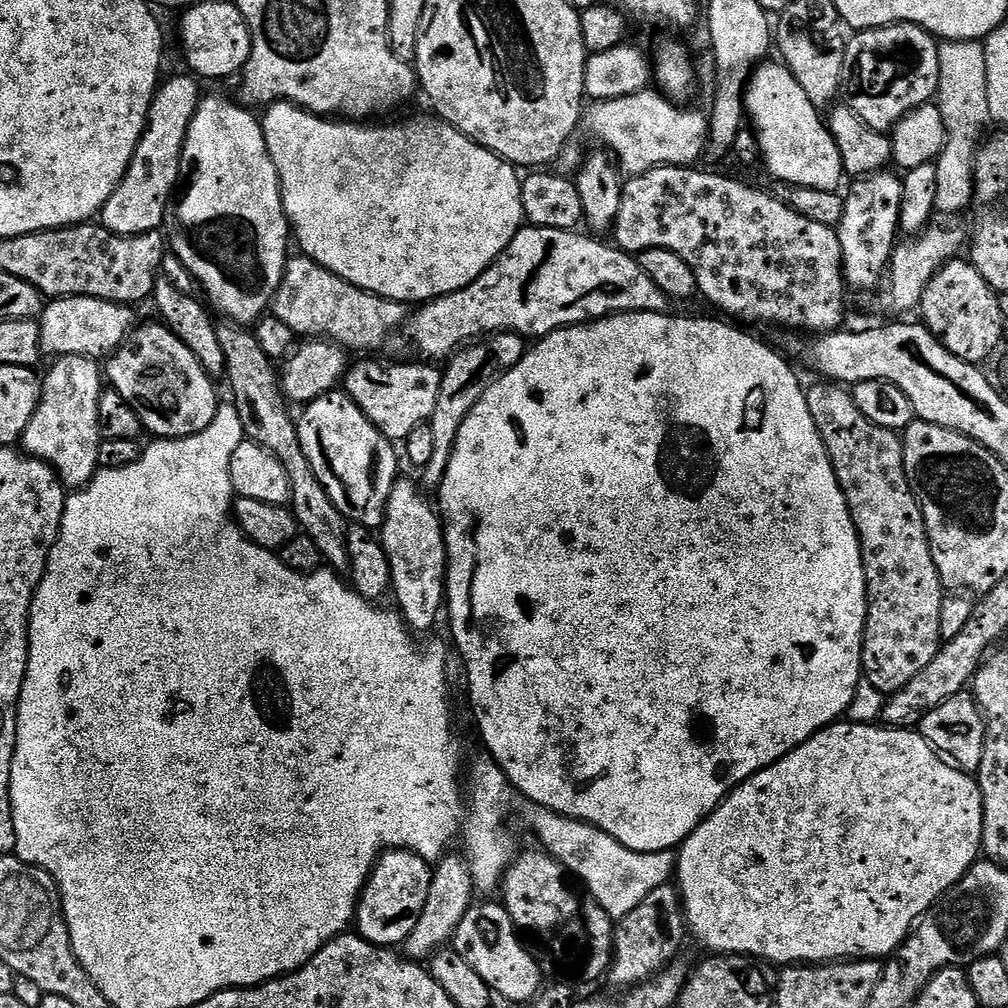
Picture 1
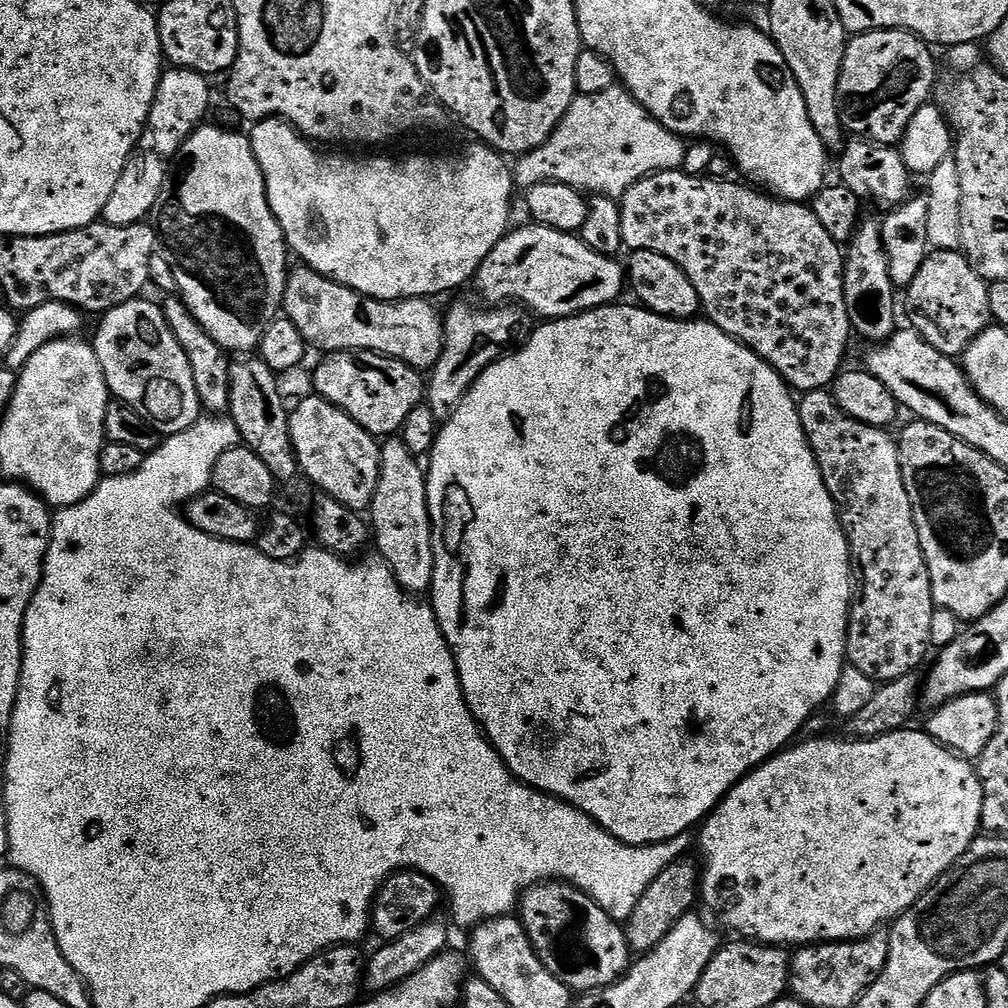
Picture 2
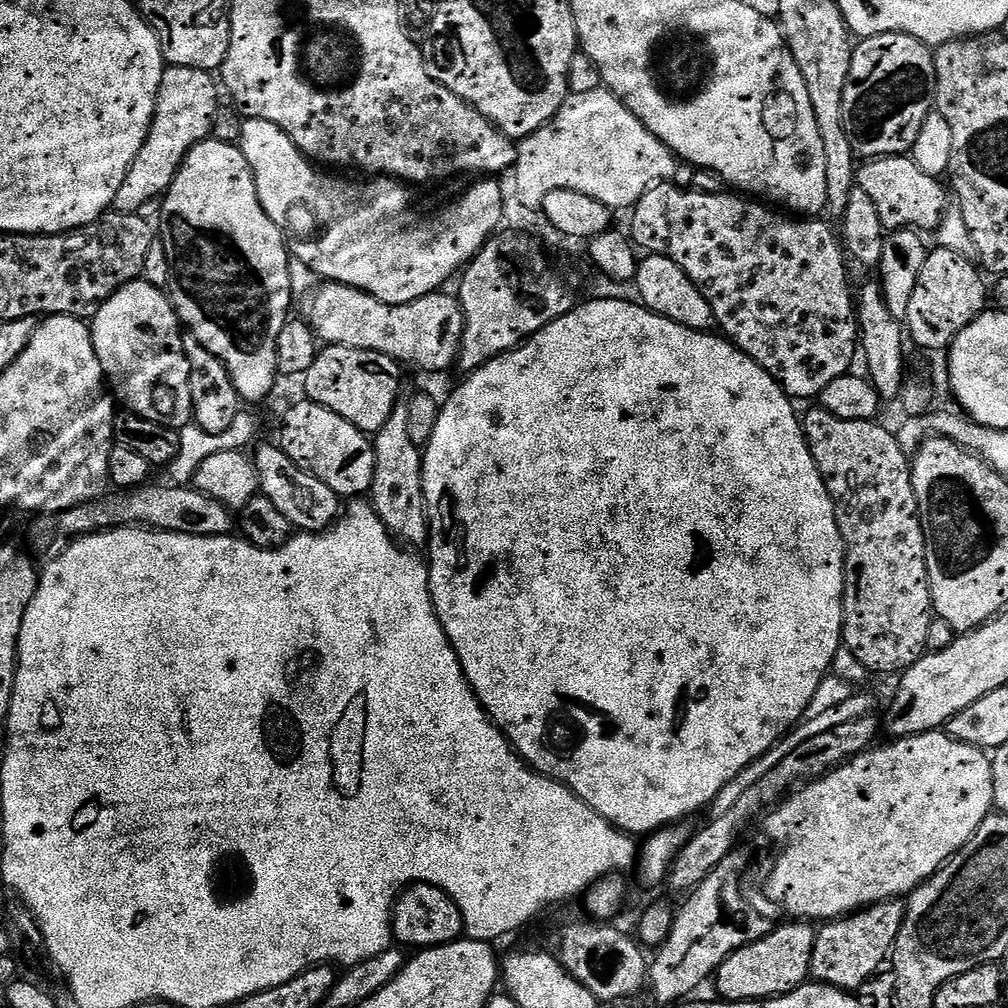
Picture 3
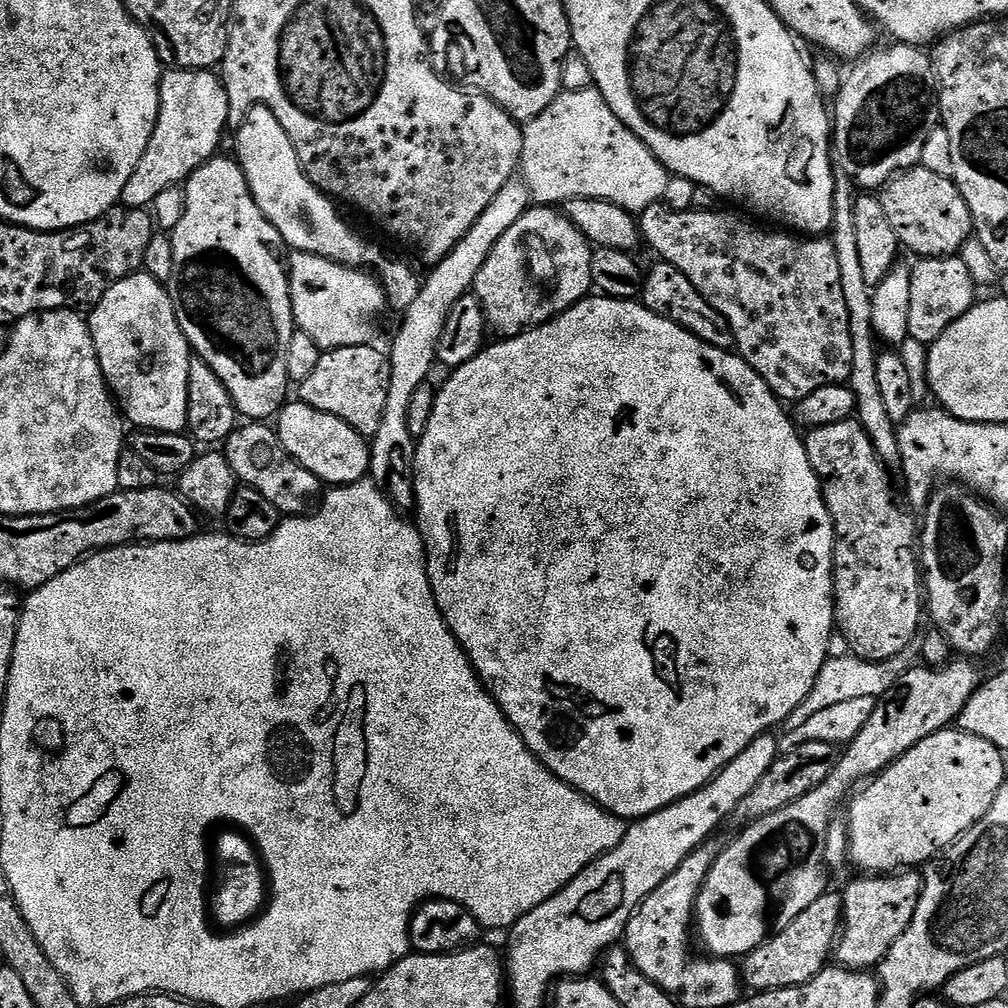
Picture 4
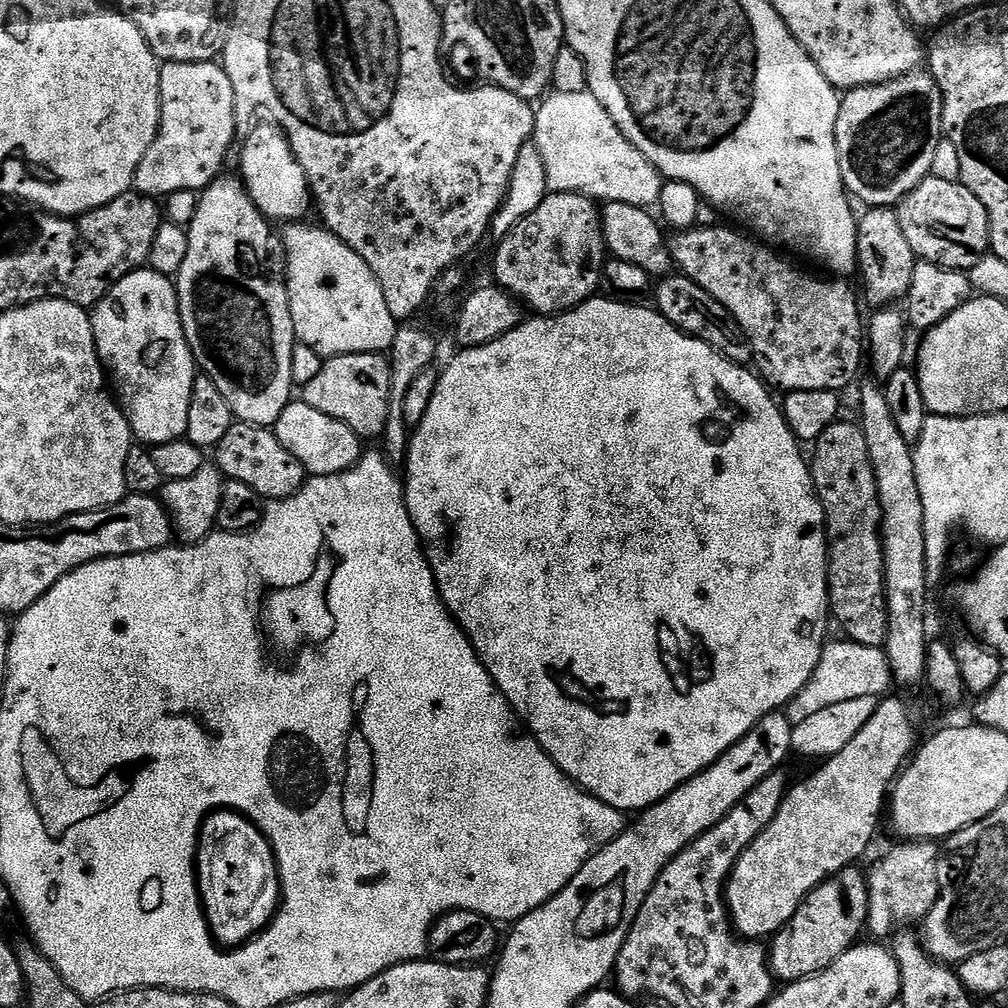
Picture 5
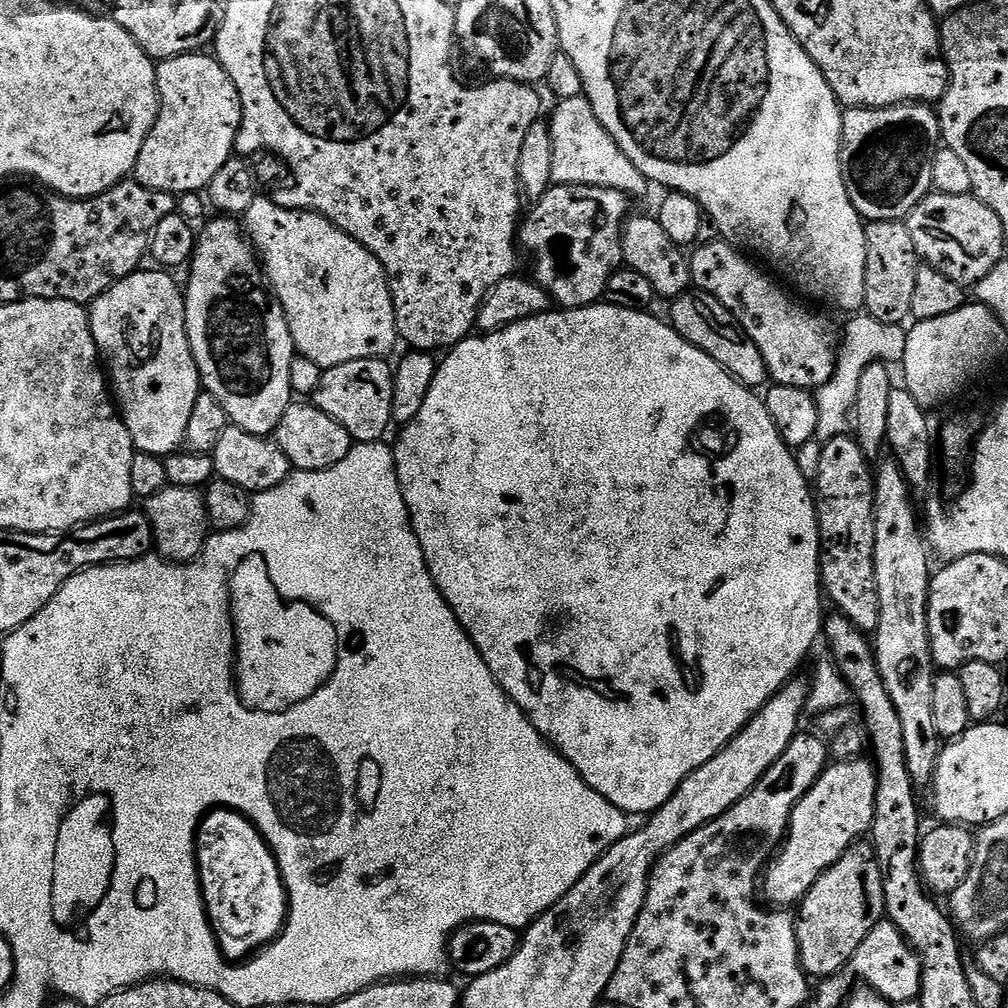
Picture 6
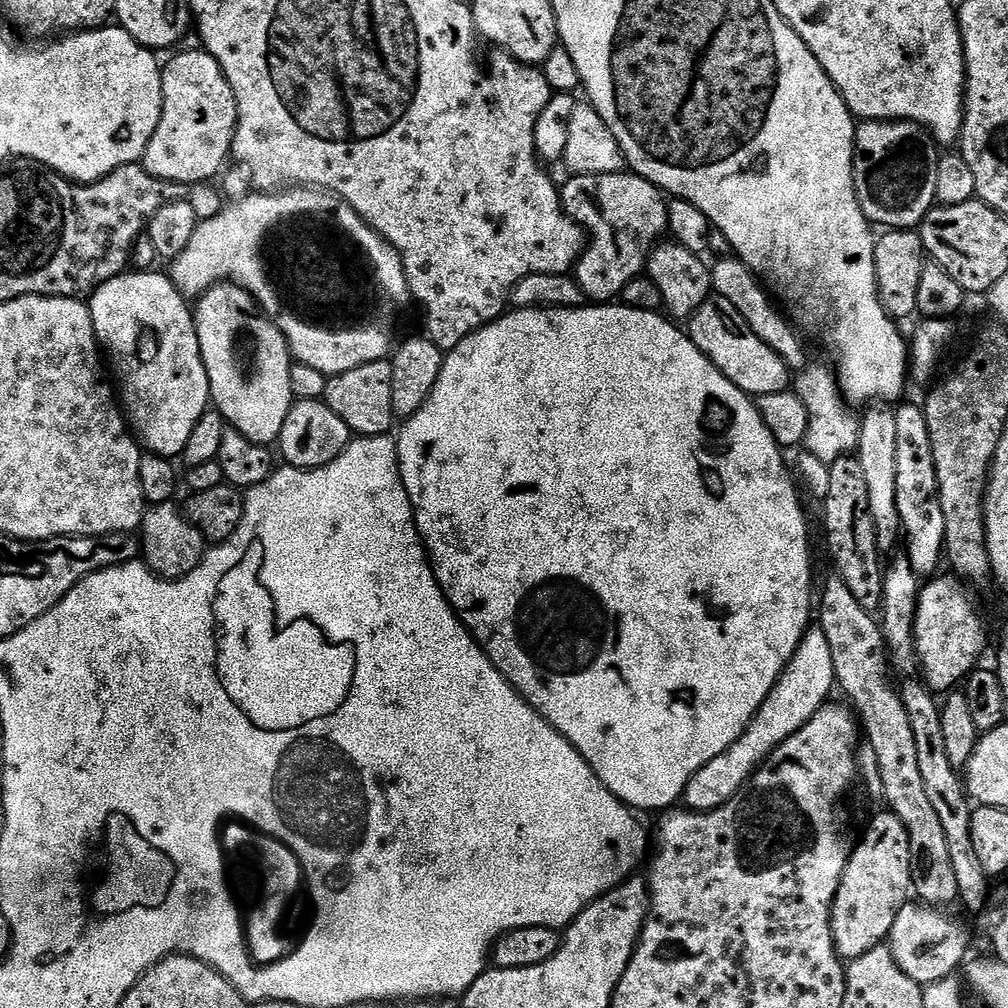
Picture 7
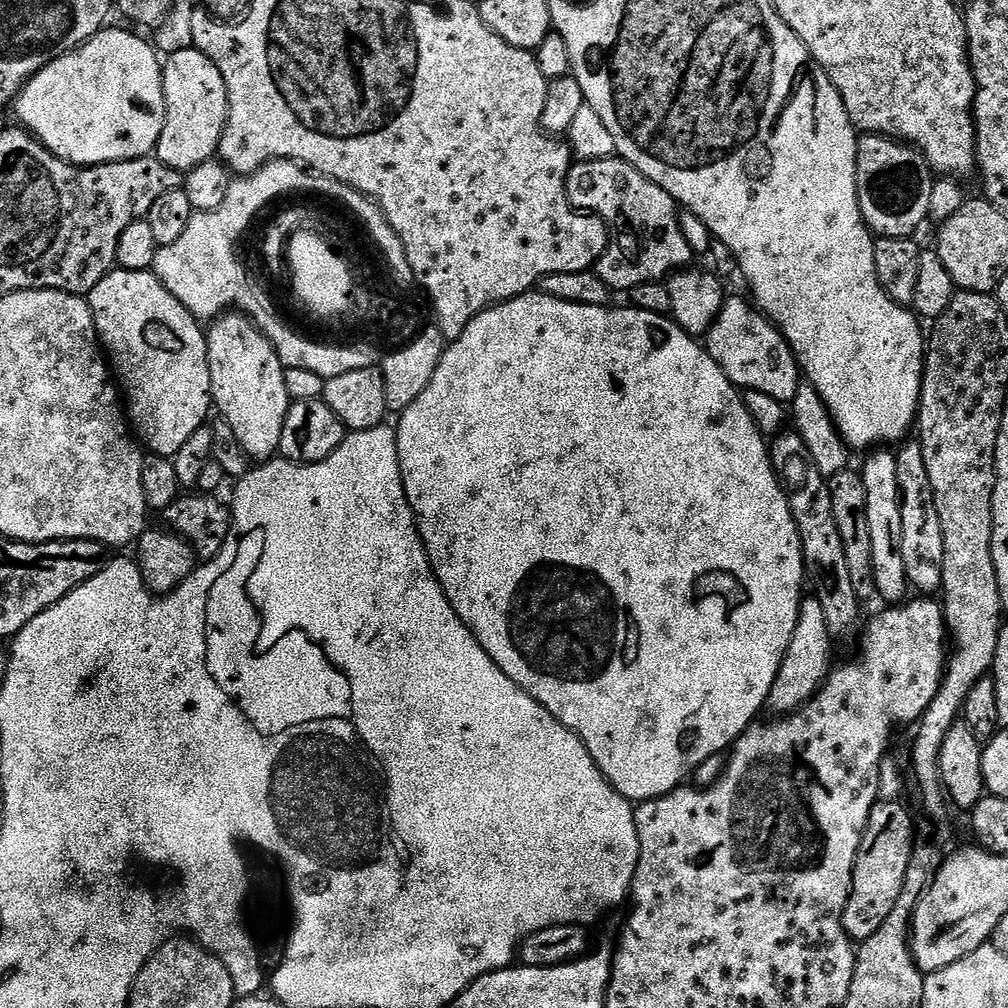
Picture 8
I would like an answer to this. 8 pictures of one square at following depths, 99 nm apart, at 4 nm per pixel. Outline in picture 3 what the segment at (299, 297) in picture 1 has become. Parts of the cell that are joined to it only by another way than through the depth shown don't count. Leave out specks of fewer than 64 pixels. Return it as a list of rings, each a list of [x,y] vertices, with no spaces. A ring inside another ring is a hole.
[[[324,282],[311,293],[312,305],[308,308],[306,319],[321,345],[341,344],[350,346],[354,350],[374,350],[378,354],[386,354],[401,366],[413,364],[424,372],[444,372],[456,363],[464,329],[464,315],[460,301],[455,295],[447,296],[446,293],[447,291],[437,290],[409,304],[383,304],[378,298],[357,288]]]

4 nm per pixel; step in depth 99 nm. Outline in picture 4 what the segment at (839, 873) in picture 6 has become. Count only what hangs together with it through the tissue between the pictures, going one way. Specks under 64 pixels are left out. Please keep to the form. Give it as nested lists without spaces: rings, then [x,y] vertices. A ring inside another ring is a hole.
[[[825,894],[814,902],[790,926],[769,936],[761,948],[755,948],[742,960],[742,980],[756,992],[789,988],[810,982],[829,963],[844,919],[844,901],[839,895]]]

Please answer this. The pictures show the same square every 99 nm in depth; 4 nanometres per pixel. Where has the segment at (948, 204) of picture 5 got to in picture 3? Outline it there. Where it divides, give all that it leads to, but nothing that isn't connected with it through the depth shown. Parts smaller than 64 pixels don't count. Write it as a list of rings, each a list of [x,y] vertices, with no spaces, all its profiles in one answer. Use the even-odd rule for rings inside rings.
[[[908,154],[863,161],[856,169],[856,183],[866,190],[866,194],[870,194],[878,210],[878,218],[882,218],[882,226],[886,230],[915,229],[924,234],[931,233],[946,211],[948,196],[950,200],[949,189],[945,185],[944,189],[937,177],[918,170]]]

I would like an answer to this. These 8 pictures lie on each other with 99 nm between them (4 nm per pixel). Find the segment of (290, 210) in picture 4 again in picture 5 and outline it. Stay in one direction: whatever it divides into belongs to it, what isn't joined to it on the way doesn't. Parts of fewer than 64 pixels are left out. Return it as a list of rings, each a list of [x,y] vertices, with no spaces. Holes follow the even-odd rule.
[[[275,123],[260,124],[244,140],[244,149],[240,152],[240,172],[242,183],[254,206],[269,221],[300,222],[310,212],[310,193],[308,179],[298,166],[292,148],[284,133]]]

